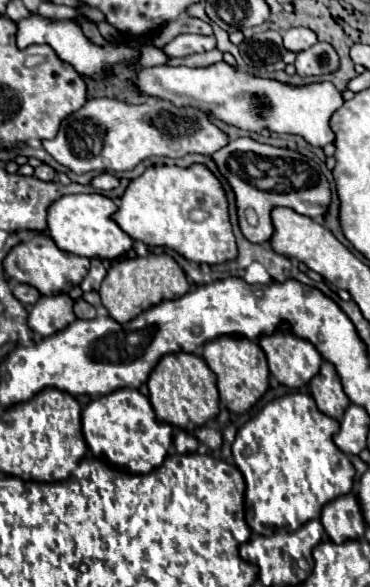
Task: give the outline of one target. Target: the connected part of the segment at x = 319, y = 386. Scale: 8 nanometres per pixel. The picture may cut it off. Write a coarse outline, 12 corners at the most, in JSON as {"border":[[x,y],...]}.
{"border":[[326,360],[310,380],[322,414],[342,418],[350,404],[340,376]]}

